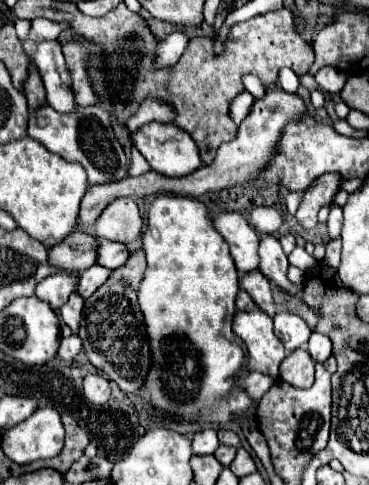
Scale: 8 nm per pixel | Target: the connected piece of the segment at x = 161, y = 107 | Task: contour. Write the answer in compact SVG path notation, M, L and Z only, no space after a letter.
M147 98L141 104L139 112L131 118L131 122L127 122L127 126L129 126L131 132L135 132L135 130L139 130L139 126L145 126L147 122L163 122L163 124L167 124L167 122L173 122L173 118L175 118L175 114L173 114L173 108L169 104Z

